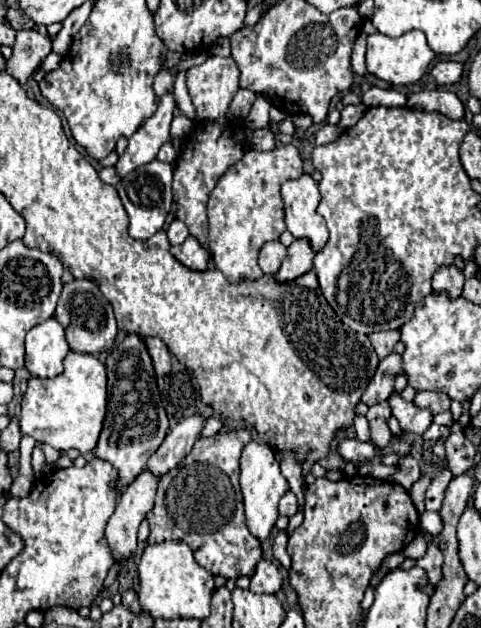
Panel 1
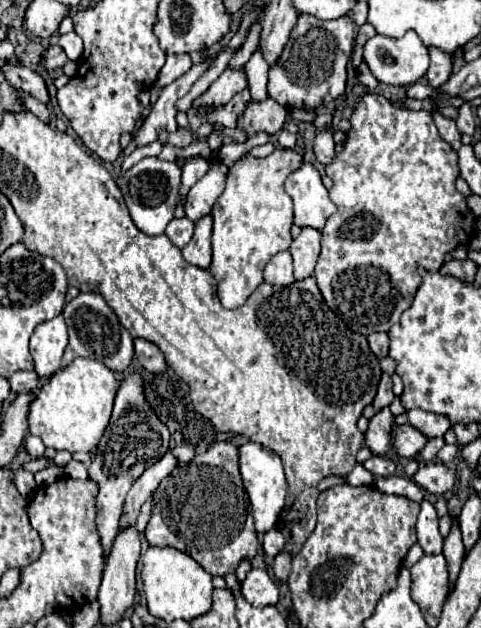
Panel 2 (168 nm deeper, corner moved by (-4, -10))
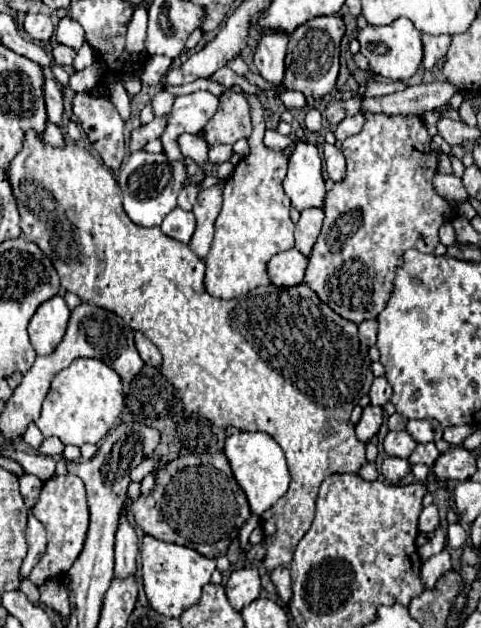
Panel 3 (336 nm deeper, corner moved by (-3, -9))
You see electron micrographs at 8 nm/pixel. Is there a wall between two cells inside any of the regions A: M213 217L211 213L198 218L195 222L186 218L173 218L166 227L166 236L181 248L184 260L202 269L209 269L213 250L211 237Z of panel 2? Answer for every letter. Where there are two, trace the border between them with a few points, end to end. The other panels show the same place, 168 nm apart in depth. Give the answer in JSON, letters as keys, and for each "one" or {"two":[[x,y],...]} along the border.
{"A":{"two":[[194,222],[193,233],[181,249]]}}

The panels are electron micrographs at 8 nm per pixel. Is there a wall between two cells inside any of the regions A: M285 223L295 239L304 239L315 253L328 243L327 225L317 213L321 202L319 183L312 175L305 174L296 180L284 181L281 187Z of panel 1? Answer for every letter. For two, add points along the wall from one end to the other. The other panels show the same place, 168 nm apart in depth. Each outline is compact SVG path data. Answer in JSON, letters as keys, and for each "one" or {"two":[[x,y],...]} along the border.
{"A":"one"}

